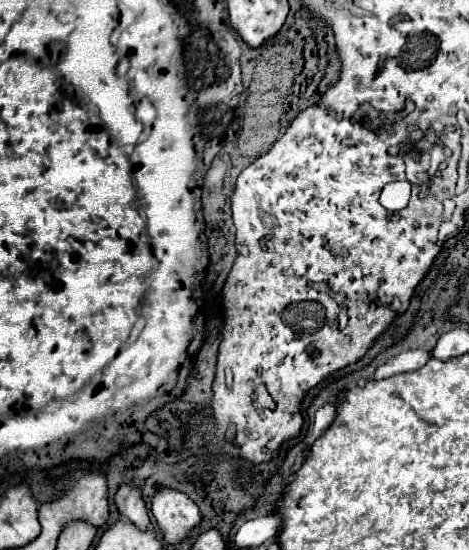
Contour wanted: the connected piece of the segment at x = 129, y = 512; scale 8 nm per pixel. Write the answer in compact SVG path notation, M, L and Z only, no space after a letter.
M122 485L114 497L118 513L132 521L138 529L150 529L150 517L146 513L144 501L140 497L140 491L134 489L132 485Z

